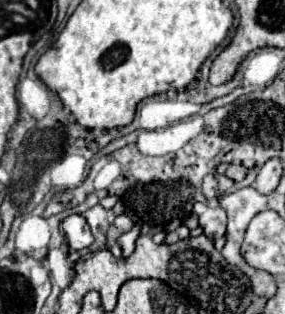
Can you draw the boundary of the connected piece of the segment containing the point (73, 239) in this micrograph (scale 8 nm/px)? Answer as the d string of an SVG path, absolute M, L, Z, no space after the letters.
M78 214L68 216L68 218L62 222L62 230L64 230L64 234L66 234L66 238L68 238L68 246L70 246L72 250L84 250L84 248L88 248L88 246L94 242L94 238L92 238L92 234L90 234L90 226L88 226L86 220L84 220L82 216L78 216Z

